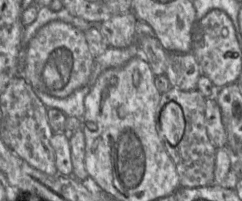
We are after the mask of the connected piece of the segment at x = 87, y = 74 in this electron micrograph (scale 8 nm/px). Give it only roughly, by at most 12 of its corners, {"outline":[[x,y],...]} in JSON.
{"outline":[[54,20],[29,41],[23,79],[65,98],[90,85],[84,32]]}

